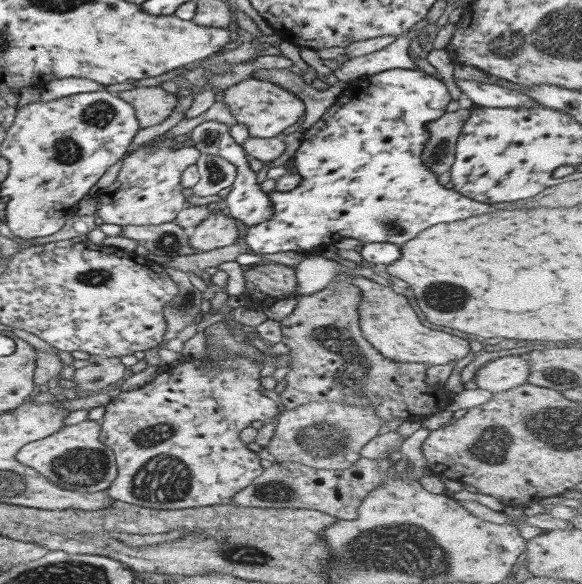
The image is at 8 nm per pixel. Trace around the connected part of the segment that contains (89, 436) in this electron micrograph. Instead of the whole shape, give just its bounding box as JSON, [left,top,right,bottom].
[16,419,117,494]

